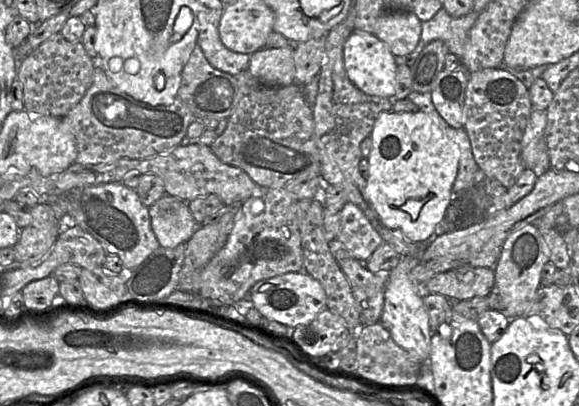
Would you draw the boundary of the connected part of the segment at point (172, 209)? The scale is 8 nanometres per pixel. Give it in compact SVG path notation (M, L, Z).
M167 193L148 207L148 210L152 230L164 248L186 244L198 226L188 204Z

